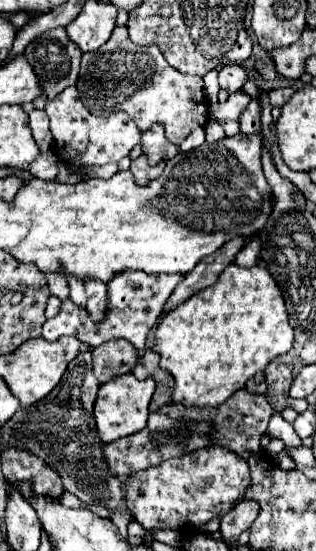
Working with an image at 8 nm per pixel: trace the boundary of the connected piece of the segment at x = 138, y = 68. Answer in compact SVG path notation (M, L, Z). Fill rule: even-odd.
M116 26L110 40L98 48L96 52L88 52L82 56L82 66L80 66L80 76L78 76L78 90L84 106L94 114L94 116L110 116L116 112L126 112L136 126L144 132L152 124L164 124L166 128L166 138L180 146L182 140L194 130L200 128L208 122L208 100L204 96L202 88L202 76L190 76L176 72L162 52L156 46L138 46L128 38L128 28L126 26Z

